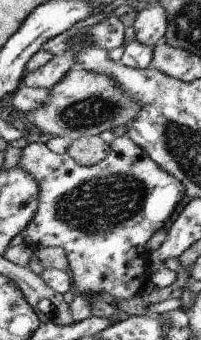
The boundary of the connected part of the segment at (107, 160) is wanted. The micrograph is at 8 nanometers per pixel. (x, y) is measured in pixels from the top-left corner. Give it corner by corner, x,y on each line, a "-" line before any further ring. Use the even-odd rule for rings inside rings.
115,136
110,143
109,153
99,163
90,166
77,165
65,152
51,152
44,143
38,141
20,144
17,165
27,171
37,183
37,209
33,219
23,227
19,235
23,244
32,248
61,247
68,263
71,283
83,297
93,317
113,317
114,322
123,320
123,312
116,307
115,300
131,299
146,287
152,276
149,253
145,249
146,241
171,219
173,211
181,203
184,187
170,173
157,167
147,153
139,149
129,136

